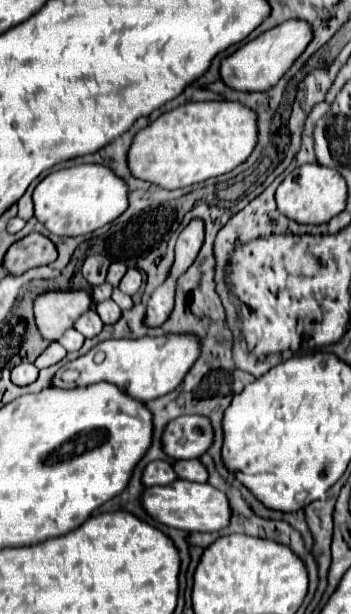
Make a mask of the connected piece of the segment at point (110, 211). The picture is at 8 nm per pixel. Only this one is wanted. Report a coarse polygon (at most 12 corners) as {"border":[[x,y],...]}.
{"border":[[95,163],[35,187],[37,221],[87,235],[125,213],[127,183]]}

